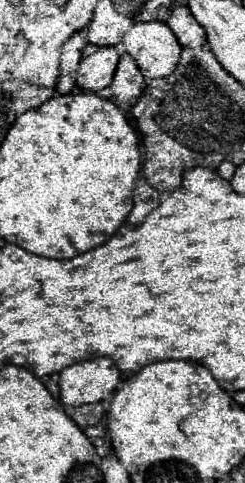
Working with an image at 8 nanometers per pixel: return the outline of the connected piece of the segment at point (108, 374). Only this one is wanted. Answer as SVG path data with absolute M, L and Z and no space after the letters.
M108 357L80 361L60 373L60 395L72 407L103 401L119 384L118 367Z

